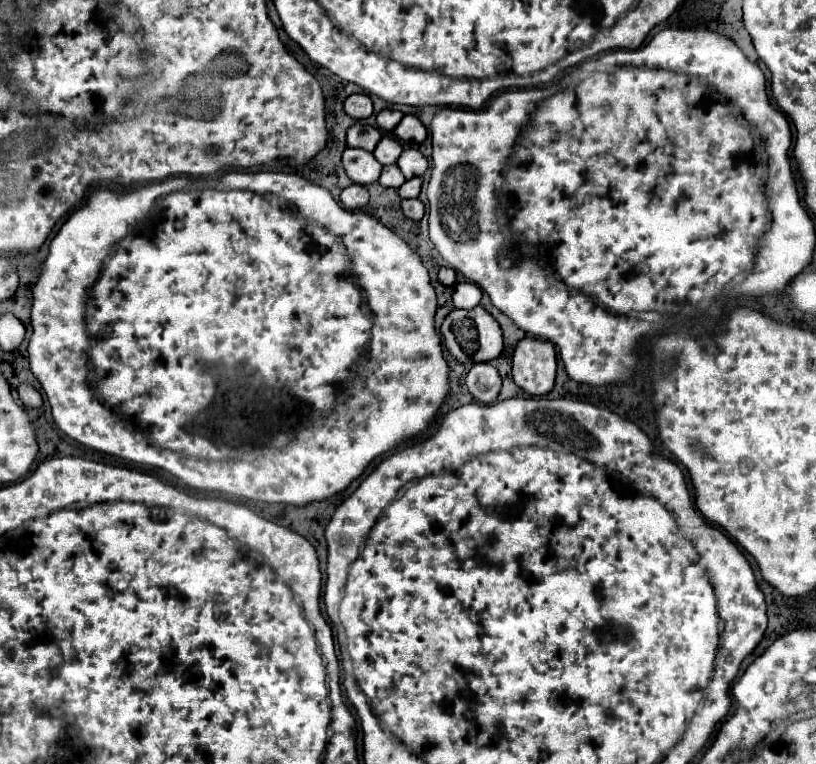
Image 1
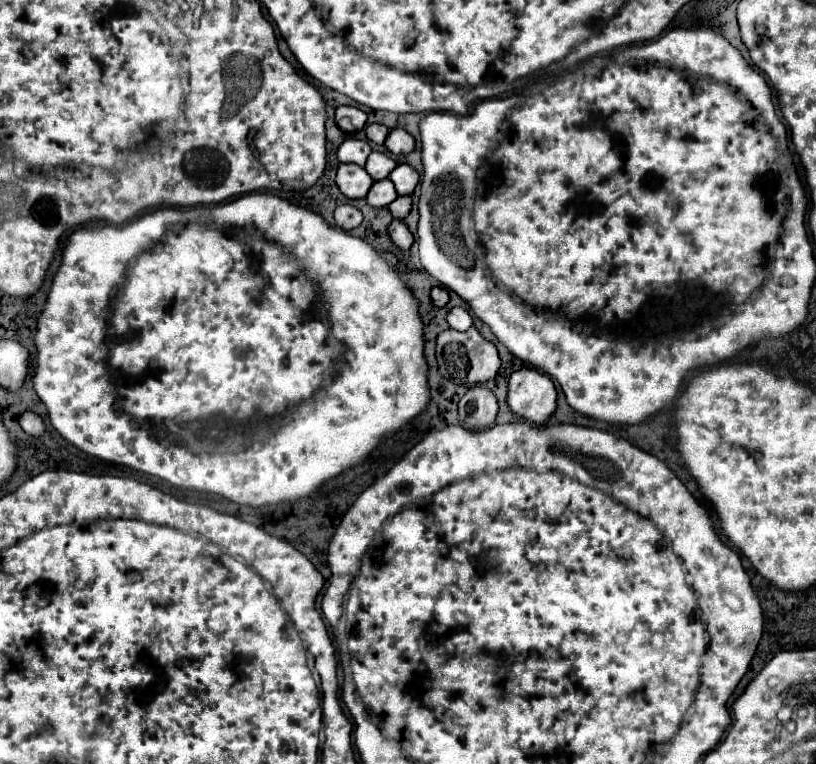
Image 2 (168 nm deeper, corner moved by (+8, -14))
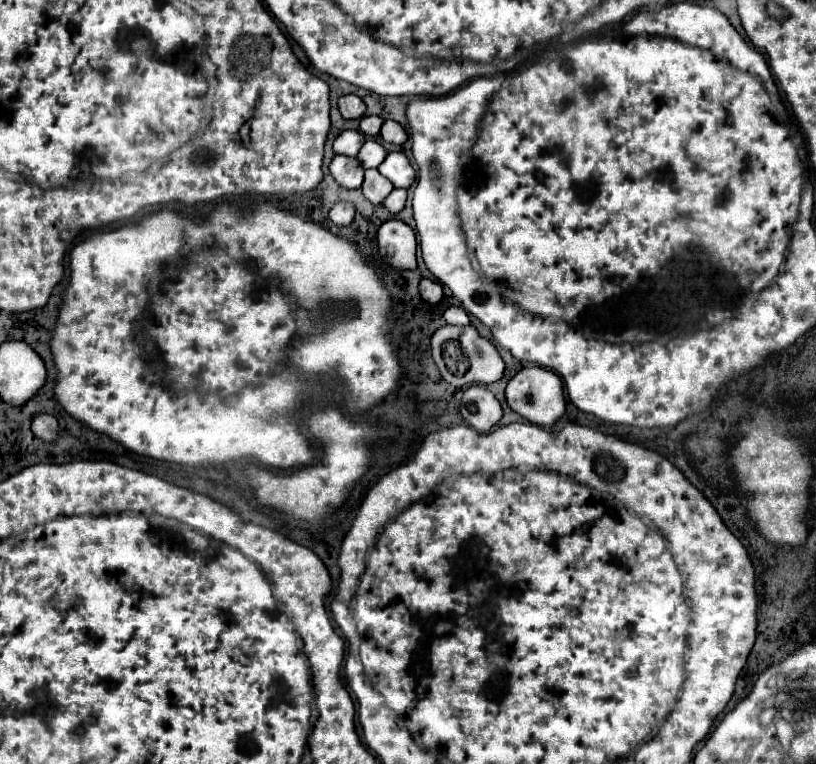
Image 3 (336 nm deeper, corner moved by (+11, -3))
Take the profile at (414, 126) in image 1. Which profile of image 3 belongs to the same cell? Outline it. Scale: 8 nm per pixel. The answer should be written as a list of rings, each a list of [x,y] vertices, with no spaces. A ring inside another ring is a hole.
[[[384,121],[382,131],[380,131],[380,137],[386,143],[396,143],[396,145],[402,145],[408,139],[404,127],[400,123],[396,123],[396,121]]]

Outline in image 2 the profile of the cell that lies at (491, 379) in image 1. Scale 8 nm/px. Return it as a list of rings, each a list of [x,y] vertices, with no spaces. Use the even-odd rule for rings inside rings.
[[[483,384],[471,386],[467,394],[459,400],[459,416],[471,430],[481,430],[491,426],[497,416],[495,394]]]

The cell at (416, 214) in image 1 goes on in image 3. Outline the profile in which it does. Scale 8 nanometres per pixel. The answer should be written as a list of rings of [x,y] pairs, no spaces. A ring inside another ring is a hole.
[[[390,219],[376,235],[380,257],[394,269],[416,269],[416,237],[400,219]]]

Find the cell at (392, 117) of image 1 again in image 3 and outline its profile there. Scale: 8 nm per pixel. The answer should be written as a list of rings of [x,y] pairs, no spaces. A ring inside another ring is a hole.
[[[362,117],[360,119],[360,131],[366,135],[366,137],[376,137],[380,133],[380,127],[382,127],[382,119],[380,117]]]

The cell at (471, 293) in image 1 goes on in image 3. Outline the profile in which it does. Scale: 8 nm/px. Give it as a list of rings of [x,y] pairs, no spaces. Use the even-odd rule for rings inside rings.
[[[452,305],[444,311],[444,319],[446,319],[448,325],[458,325],[458,327],[466,327],[470,323],[468,313],[462,307],[456,307],[456,305]]]

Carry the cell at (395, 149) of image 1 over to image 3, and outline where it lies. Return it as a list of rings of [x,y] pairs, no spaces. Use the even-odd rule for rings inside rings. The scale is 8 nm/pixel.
[[[366,139],[366,143],[362,145],[360,153],[358,153],[358,161],[360,165],[364,165],[364,169],[370,169],[370,167],[378,167],[384,159],[386,159],[388,151],[374,139]]]

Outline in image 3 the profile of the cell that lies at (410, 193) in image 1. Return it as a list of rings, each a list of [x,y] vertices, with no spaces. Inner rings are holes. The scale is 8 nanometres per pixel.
[[[394,189],[394,191],[386,197],[386,201],[384,201],[384,207],[386,207],[392,215],[400,213],[400,211],[404,209],[404,205],[406,205],[406,189]]]

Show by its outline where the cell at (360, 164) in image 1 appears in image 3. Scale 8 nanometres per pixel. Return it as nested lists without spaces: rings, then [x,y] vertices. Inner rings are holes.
[[[336,155],[330,163],[330,173],[344,189],[358,189],[364,181],[364,169],[354,157]]]

